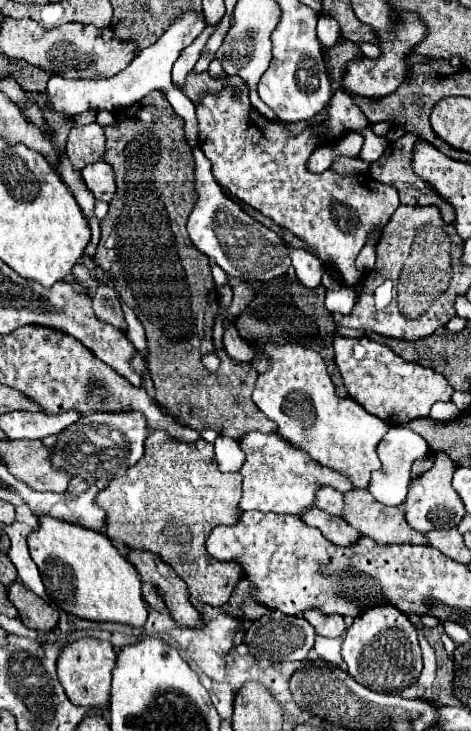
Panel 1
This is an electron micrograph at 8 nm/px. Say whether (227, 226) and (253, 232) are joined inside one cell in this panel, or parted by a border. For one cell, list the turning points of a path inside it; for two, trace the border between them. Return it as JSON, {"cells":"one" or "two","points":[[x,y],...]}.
{"cells":"one","points":[[239,232]]}

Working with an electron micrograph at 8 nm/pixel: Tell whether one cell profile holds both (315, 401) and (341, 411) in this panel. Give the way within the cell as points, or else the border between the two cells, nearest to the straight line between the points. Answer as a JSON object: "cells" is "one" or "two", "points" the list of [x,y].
{"cells":"one","points":[[328,421]]}

